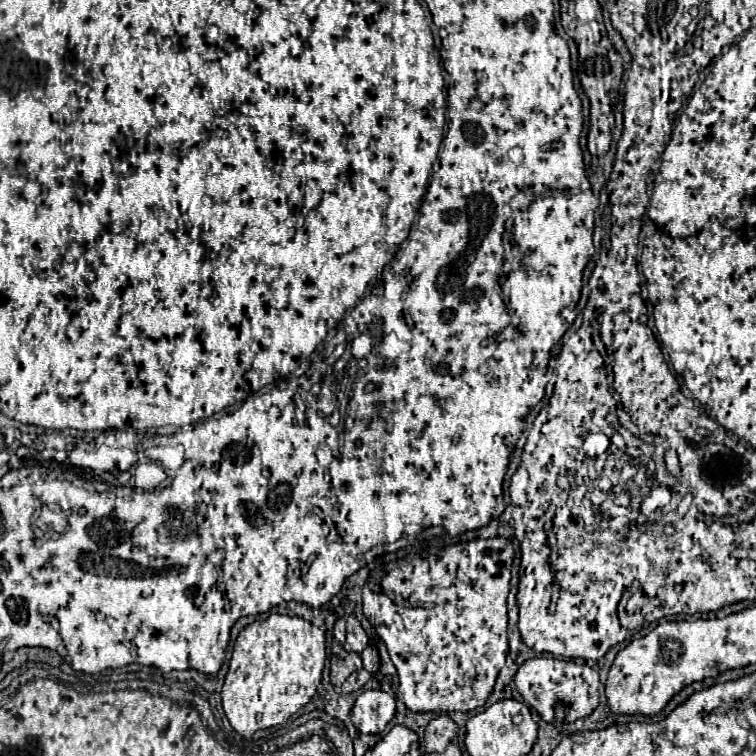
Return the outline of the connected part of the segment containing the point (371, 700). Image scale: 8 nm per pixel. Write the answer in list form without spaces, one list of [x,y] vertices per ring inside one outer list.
[[[364,691],[352,707],[352,723],[360,733],[382,733],[396,713],[396,701],[386,691]]]

